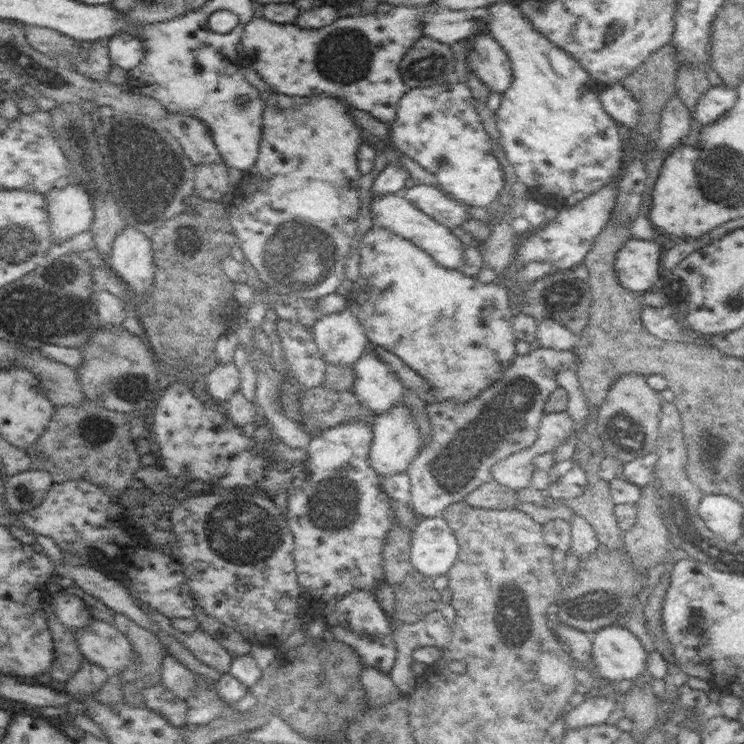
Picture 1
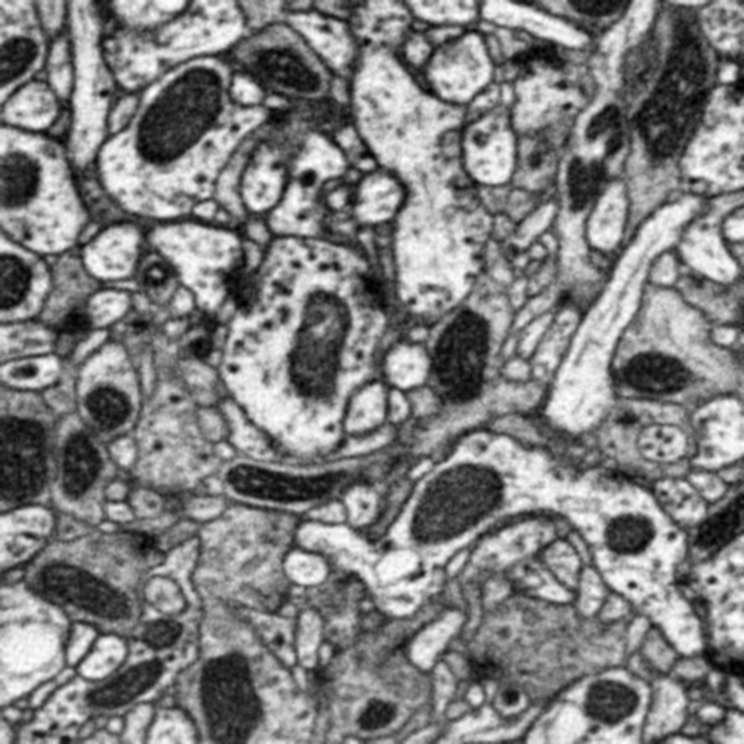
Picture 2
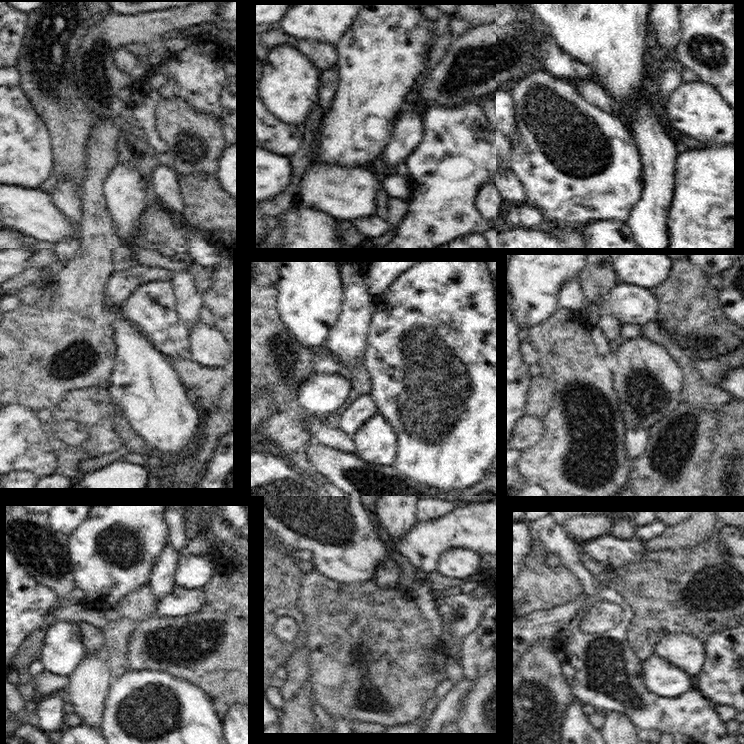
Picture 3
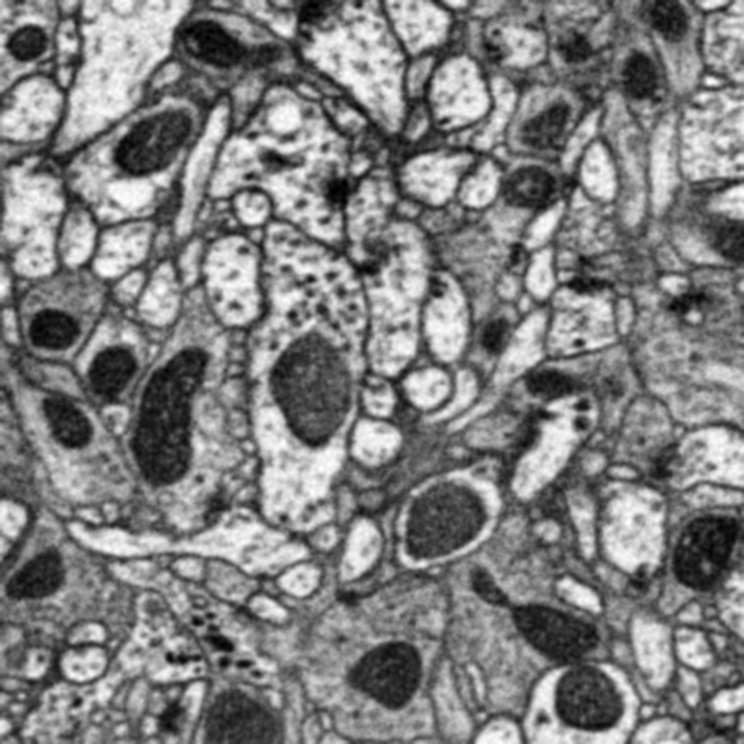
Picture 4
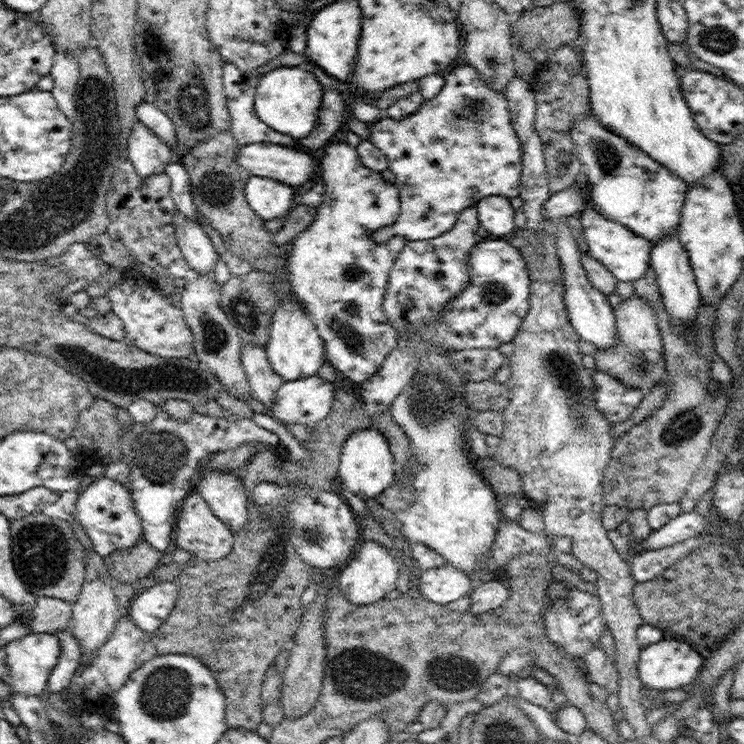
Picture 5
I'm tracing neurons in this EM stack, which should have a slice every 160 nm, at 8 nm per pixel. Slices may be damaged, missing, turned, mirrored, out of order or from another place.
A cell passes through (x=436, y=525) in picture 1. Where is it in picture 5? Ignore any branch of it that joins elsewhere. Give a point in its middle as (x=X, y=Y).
(x=442, y=585)

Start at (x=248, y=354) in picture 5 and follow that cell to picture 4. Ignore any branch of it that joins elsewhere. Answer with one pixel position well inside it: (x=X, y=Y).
(x=466, y=384)

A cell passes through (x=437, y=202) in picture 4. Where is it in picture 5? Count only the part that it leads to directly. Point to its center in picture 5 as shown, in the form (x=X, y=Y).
(x=289, y=165)

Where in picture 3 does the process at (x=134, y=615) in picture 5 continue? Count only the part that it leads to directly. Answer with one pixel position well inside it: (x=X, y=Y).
(x=183, y=602)

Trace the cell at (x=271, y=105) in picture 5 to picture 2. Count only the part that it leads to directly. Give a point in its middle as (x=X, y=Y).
(x=459, y=69)

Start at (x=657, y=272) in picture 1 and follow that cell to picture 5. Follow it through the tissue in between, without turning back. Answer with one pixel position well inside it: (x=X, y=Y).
(x=627, y=256)

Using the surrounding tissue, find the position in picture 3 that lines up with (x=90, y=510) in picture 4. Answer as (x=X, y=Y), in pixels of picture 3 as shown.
(x=670, y=526)

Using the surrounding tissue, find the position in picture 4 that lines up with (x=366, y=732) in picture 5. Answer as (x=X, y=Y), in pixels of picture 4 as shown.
(x=377, y=732)

